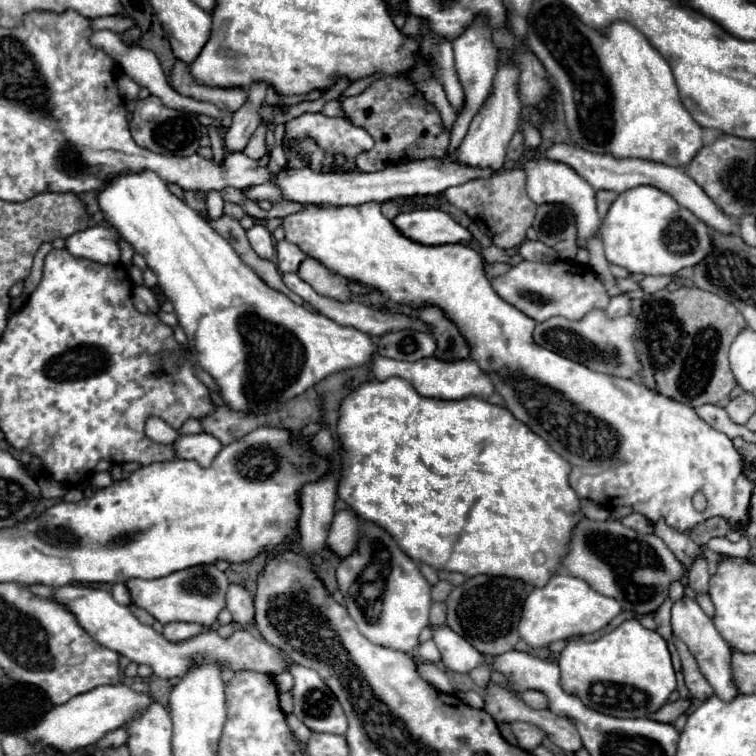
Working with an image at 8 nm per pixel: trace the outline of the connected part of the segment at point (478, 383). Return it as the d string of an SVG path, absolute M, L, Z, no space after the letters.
M375 356L375 360L371 362L371 378L387 380L391 376L407 380L421 396L441 398L441 400L461 400L461 398L469 398L469 396L489 398L495 392L489 374L485 374L477 366L477 362L471 358L445 362L445 360L439 360L433 356L433 358L417 360L417 362L403 362L403 360L391 360L391 358L383 358L383 356Z

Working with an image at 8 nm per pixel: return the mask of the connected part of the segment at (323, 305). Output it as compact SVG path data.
M283 274L283 282L285 286L295 292L297 296L301 296L307 304L311 304L317 312L321 312L323 316L335 320L337 324L343 324L343 326L353 326L353 328L359 328L361 332L367 332L371 336L383 336L383 334L389 334L389 332L399 332L399 330L415 330L415 332L431 332L431 328L421 322L419 318L409 318L409 316L403 316L403 314L389 314L389 312L379 312L371 306L365 306L365 304L359 304L359 302L337 302L337 300L331 300L331 298L325 298L325 296L319 296L309 284L303 284L303 280L299 280L297 274Z

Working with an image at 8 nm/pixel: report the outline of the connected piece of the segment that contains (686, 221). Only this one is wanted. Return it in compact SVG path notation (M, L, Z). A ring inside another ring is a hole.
M637 186L621 192L611 204L603 226L601 240L605 258L633 274L675 274L685 266L695 266L711 252L711 230L693 212L679 206L669 194L653 186Z

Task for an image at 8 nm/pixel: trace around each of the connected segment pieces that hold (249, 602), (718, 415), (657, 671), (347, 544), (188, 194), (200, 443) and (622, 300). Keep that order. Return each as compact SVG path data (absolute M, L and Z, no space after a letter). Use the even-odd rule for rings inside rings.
M231 582L227 588L227 596L225 596L225 608L233 614L233 620L241 626L247 626L253 622L253 596L251 592L237 582Z
M703 404L703 406L697 408L697 414L699 414L709 426L713 426L715 430L727 434L729 438L737 438L737 436L739 436L739 438L747 438L747 434L749 434L749 430L747 430L745 426L737 426L737 424L727 416L725 408L721 408L721 406Z
M627 620L593 642L583 640L583 636L567 638L557 664L561 670L559 684L567 694L577 696L597 712L617 718L645 718L659 710L677 688L665 640L657 632L643 628L637 620Z
M351 510L335 512L327 536L327 548L339 558L351 556L359 544L359 530L361 530L359 518Z
M185 190L185 202L187 202L187 206L191 206L193 210L201 212L201 210L205 210L205 192Z
M193 434L181 436L175 440L175 452L183 460L195 460L199 466L209 466L219 454L223 444L211 434Z
M619 294L619 296L611 298L611 302L607 306L609 316L625 316L629 312L631 312L631 298L627 294Z

